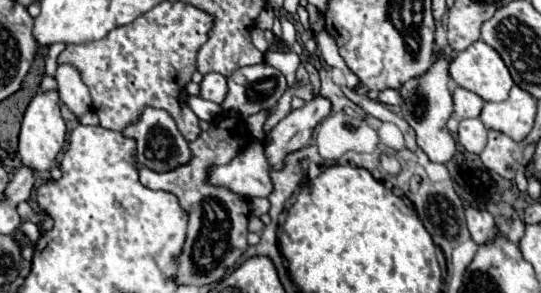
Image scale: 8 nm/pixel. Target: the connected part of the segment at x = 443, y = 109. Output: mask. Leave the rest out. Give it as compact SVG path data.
M436 51L434 53L434 61L428 67L428 71L416 79L410 79L408 83L404 83L404 87L398 89L398 93L402 95L404 103L400 105L400 113L404 117L404 121L416 131L418 137L418 145L422 151L426 151L426 155L430 157L430 161L434 163L446 163L452 159L454 151L456 151L456 143L446 127L446 121L450 119L452 111L454 111L454 103L452 103L452 91L448 87L450 83L450 61L452 61L452 53L448 51Z

